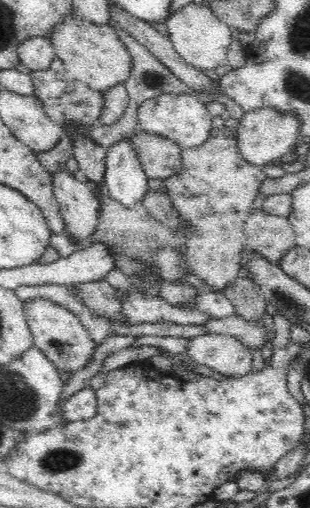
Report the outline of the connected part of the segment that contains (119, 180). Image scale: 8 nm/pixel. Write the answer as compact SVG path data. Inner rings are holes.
M125 136L107 150L102 186L110 198L129 207L140 203L148 192L148 175L138 159L136 147Z

